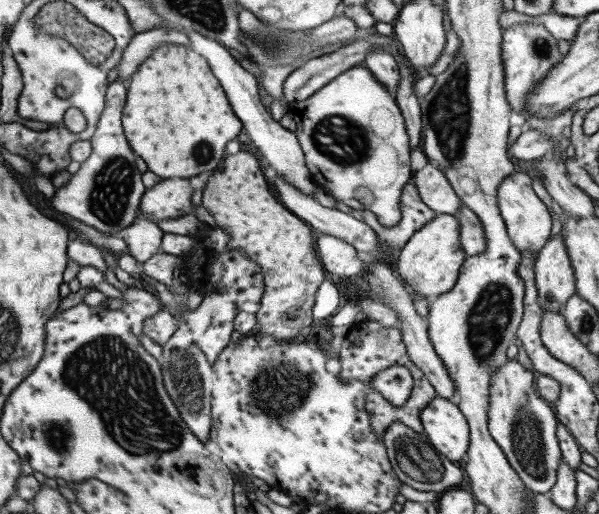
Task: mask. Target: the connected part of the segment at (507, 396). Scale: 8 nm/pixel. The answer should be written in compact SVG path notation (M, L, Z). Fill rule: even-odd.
M518 359L509 360L497 369L493 374L489 389L489 432L494 441L503 449L504 455L508 458L512 469L520 476L524 485L532 493L548 495L556 483L556 472L559 461L562 460L561 449L557 438L557 417L552 407L544 397L538 394L536 389L536 376L530 370L524 368Z

